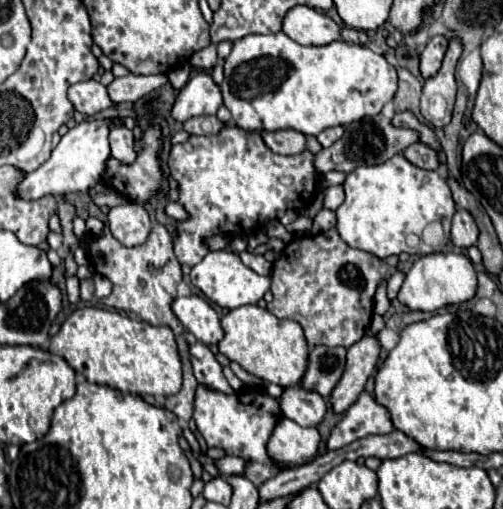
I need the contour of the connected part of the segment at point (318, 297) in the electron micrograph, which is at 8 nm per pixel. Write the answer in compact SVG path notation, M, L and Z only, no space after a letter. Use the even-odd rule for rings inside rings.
M335 228L319 234L303 234L295 236L281 252L281 256L273 262L271 270L271 292L273 300L267 304L267 310L275 314L277 318L289 318L301 324L303 334L307 338L307 344L311 348L323 344L323 346L343 346L349 348L357 340L363 338L363 334L369 332L371 314L373 314L373 296L375 288L381 280L389 280L389 276L395 272L395 268L387 266L385 260L379 260L373 254L367 254L363 250L351 248L347 242L341 240Z

